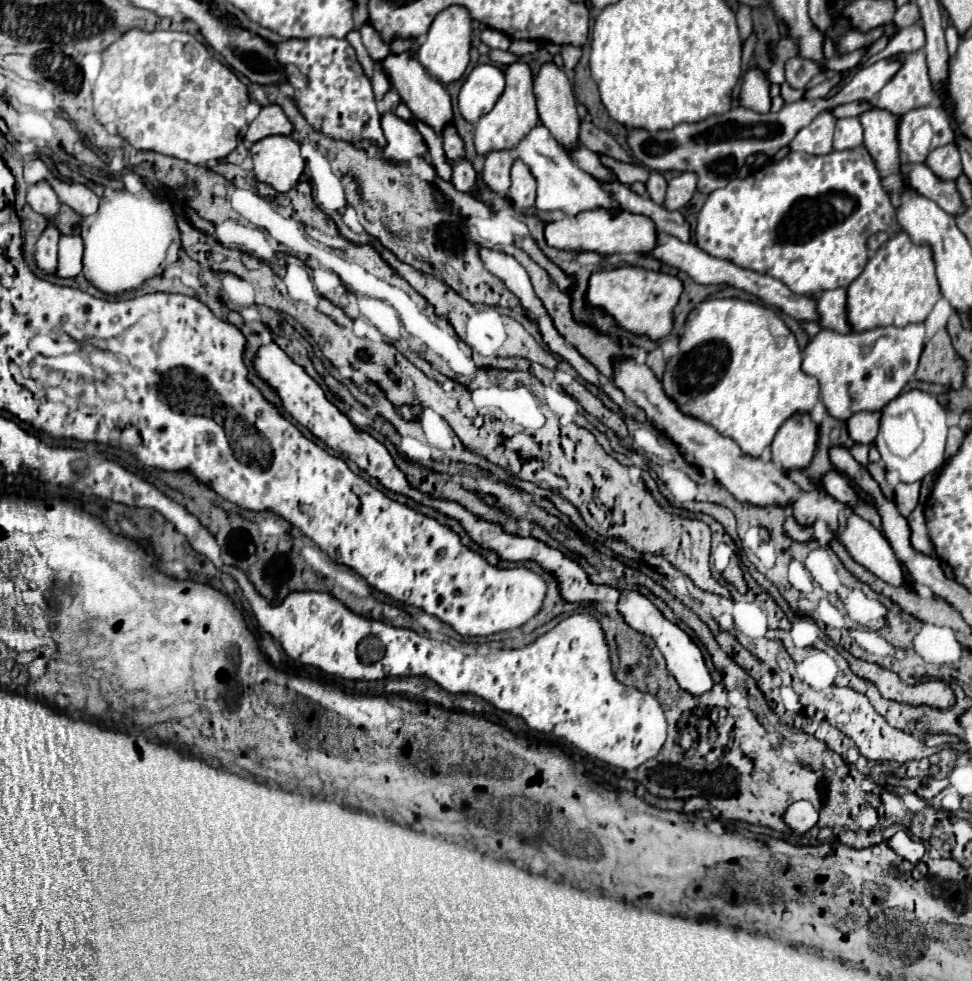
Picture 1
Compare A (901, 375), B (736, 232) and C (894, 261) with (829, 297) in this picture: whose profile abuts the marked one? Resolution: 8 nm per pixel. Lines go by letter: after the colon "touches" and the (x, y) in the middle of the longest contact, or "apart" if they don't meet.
A: touches (835, 330)
B: touches (831, 289)
C: touches (846, 310)

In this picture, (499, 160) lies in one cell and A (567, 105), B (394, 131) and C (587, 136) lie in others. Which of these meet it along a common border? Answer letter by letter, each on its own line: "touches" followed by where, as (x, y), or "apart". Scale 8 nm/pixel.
A: apart
B: apart
C: apart

